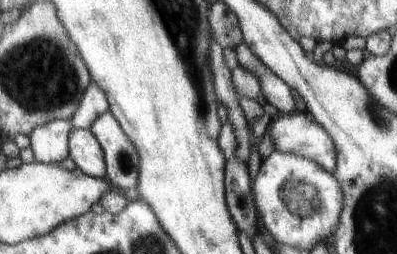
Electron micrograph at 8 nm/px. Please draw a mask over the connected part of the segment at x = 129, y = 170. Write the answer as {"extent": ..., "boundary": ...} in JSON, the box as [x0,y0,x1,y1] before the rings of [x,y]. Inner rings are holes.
{"extent":[90,111,139,189],"boundary":[[[107,111],[99,115],[90,130],[102,147],[106,165],[106,179],[119,189],[135,189],[139,175],[139,157],[133,143],[123,135],[115,117]]]}

